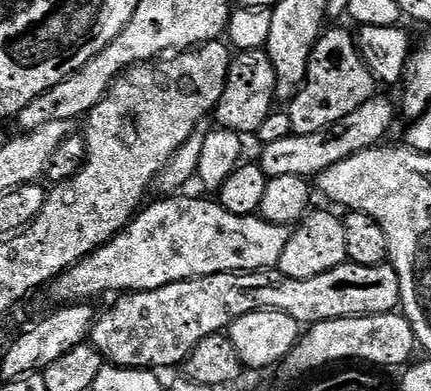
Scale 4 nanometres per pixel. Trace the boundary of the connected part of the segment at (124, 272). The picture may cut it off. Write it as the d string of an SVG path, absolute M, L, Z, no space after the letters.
M165 196L160 199L162 202L150 201L120 234L53 279L47 287L47 293L54 298L54 303L89 304L94 301L92 298L100 294L154 290L192 278L271 270L276 267L279 256L283 256L283 248L287 248L290 227L271 224L267 219L252 214L235 216L235 212L227 212L227 208L223 208L217 200L208 202L205 198L181 197Z

